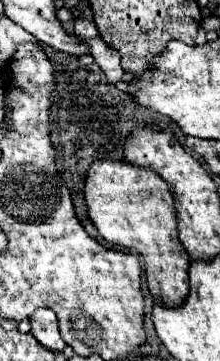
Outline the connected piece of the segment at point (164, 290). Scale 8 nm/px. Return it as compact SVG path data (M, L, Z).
M95 160L85 176L85 202L99 234L113 246L145 258L145 274L155 300L177 306L189 292L189 254L177 236L177 212L165 180L153 170L125 160Z

